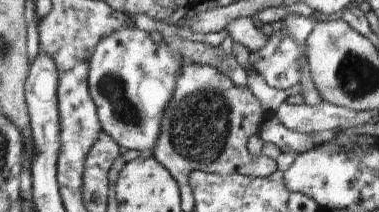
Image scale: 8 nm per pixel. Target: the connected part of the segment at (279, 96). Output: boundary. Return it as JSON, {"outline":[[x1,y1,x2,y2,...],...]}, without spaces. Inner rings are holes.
{"outline":[[252,67,247,75,247,88,258,98,266,116,274,113,277,107,286,101,288,97,295,94,302,94,302,84,300,82,292,85,288,89,274,89,270,87,264,78]]}

